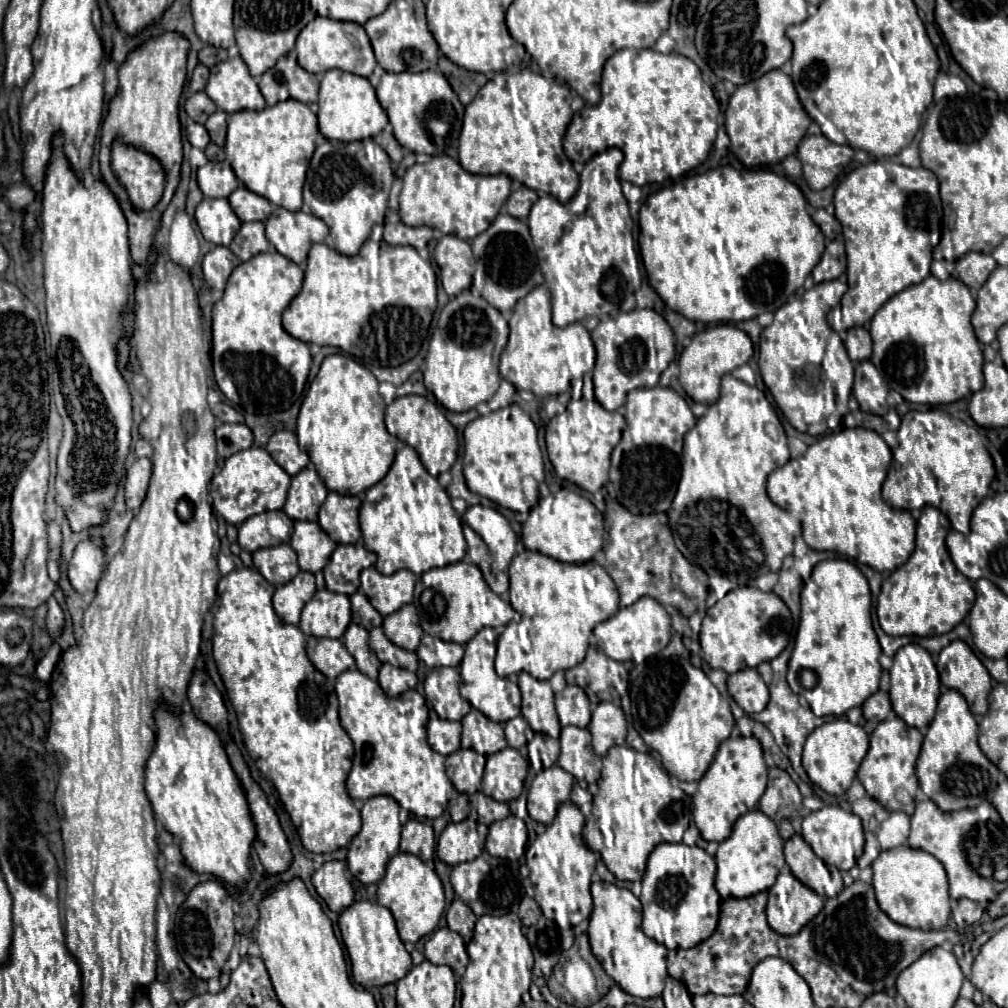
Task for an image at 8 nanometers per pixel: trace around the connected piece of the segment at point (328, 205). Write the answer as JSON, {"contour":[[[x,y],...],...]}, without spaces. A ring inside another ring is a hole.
{"contour":[[[325,141],[315,149],[315,155],[311,159],[311,169],[307,171],[307,183],[303,187],[303,201],[309,205],[311,213],[327,223],[331,229],[331,237],[335,239],[335,249],[343,255],[357,255],[359,247],[365,243],[365,239],[371,235],[373,225],[383,223],[385,211],[387,211],[387,197],[393,183],[393,171],[391,161],[387,161],[387,153],[373,141]]]}

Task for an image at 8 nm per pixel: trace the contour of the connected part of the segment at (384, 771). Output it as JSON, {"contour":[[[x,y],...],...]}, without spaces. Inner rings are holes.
{"contour":[[[359,669],[339,675],[335,693],[339,697],[341,727],[355,745],[353,767],[347,777],[349,795],[363,801],[389,795],[415,817],[439,817],[453,795],[453,787],[445,773],[445,757],[427,743],[429,709],[425,699],[417,691],[387,697],[379,683],[367,679]]]}

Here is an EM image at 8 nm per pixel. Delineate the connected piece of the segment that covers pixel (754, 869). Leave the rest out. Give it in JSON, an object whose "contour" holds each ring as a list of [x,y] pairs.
{"contour":[[[749,811],[741,815],[733,827],[731,837],[719,843],[715,861],[717,861],[715,887],[723,899],[751,897],[755,893],[767,891],[775,883],[779,871],[785,865],[783,839],[779,837],[777,825],[771,819],[767,819],[767,815],[763,815],[761,811]]]}

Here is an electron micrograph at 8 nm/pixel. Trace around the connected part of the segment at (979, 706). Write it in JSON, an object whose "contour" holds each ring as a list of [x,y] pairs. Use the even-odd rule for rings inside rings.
{"contour":[[[951,641],[937,659],[939,679],[945,687],[959,691],[975,715],[987,713],[991,675],[963,641]]]}

